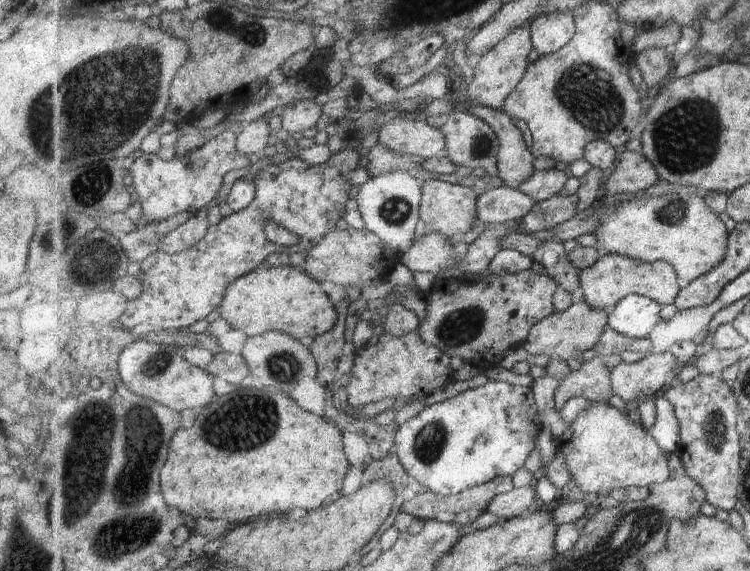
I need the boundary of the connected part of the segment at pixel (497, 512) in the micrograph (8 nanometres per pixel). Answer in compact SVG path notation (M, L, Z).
M534 485L522 489L514 488L511 492L497 495L490 502L487 511L499 520L506 521L531 512L535 500L537 500L537 492Z

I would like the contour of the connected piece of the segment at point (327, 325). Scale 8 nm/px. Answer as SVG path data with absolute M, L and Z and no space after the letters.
M282 264L278 267L259 267L228 286L219 308L220 318L223 318L231 328L244 332L247 337L262 335L269 331L281 331L299 340L305 336L318 337L329 332L338 321L338 312L328 296L328 288L329 286L318 283L311 275L297 267Z

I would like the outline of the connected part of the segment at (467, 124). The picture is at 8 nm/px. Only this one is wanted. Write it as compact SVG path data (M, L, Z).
M454 112L427 117L431 126L443 131L446 135L446 155L459 166L479 168L486 170L492 177L499 177L498 154L500 151L500 140L496 132L482 118L469 112Z

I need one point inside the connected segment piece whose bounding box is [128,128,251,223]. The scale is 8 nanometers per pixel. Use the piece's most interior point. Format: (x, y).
(165, 188)

